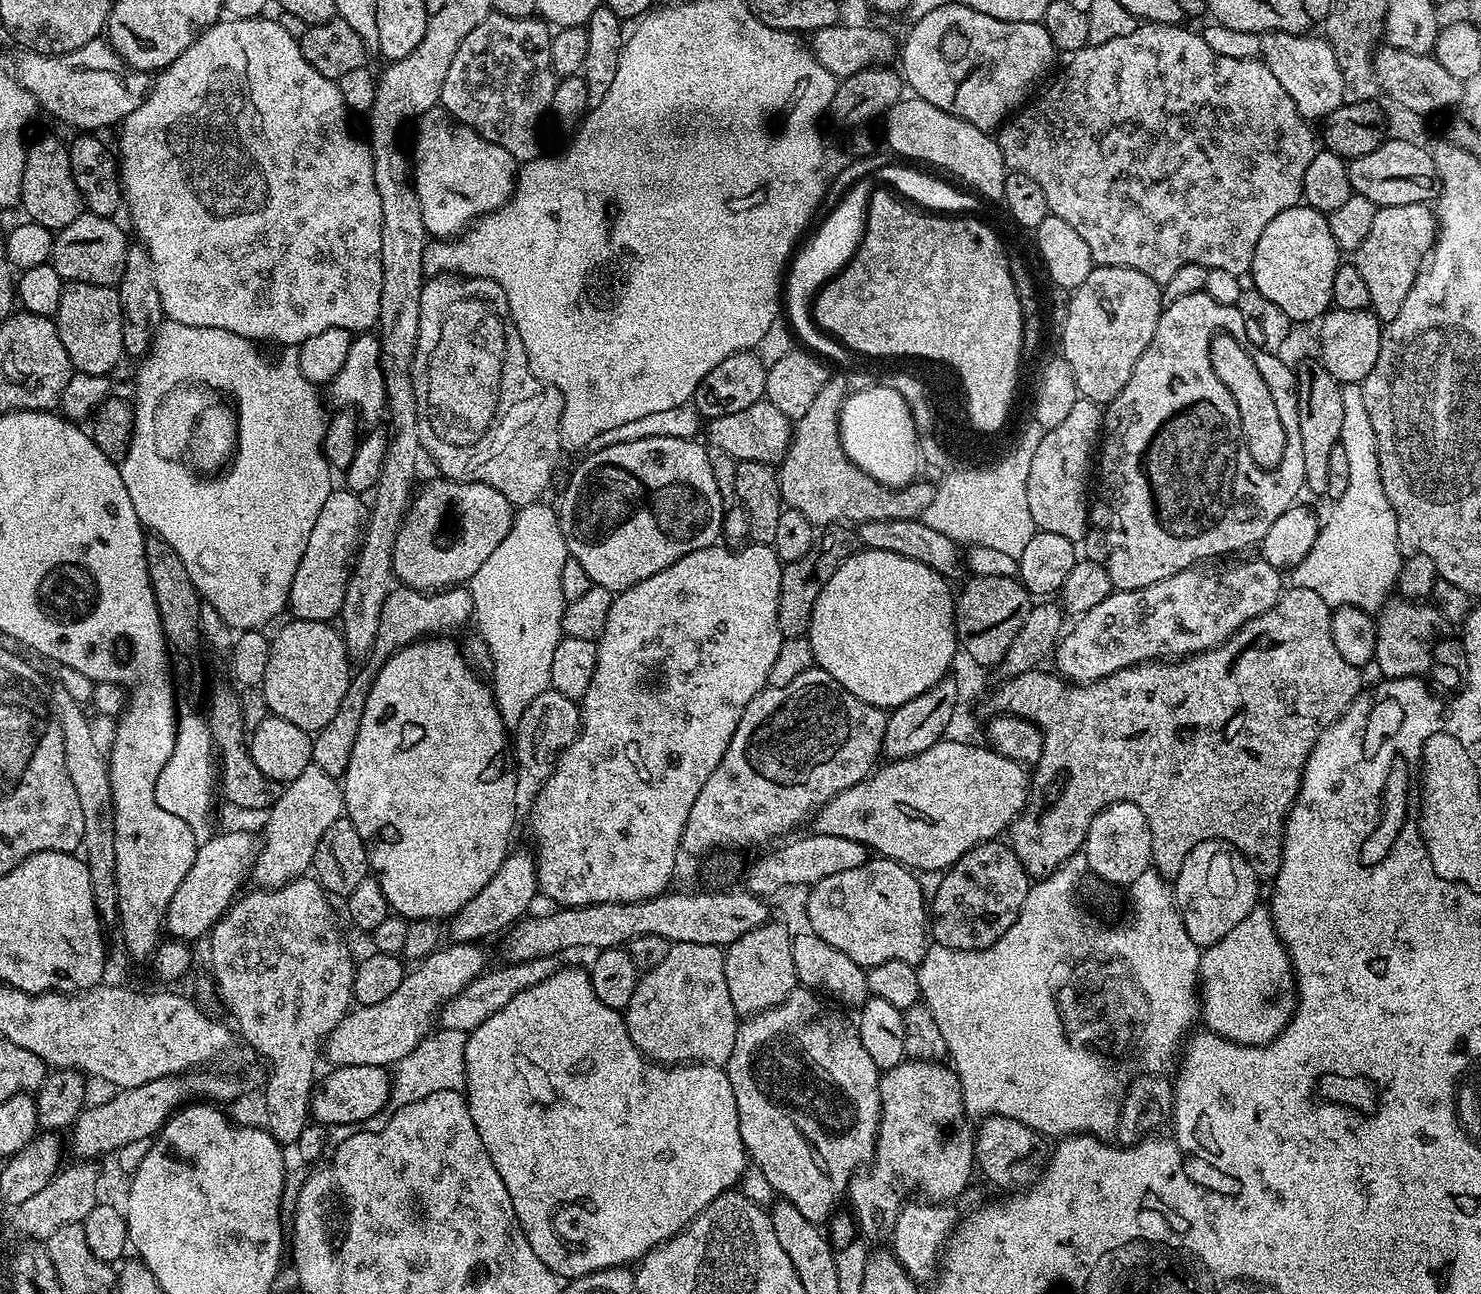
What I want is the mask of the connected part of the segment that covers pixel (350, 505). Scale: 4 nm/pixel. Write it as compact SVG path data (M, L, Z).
M334 488L318 512L317 521L310 530L309 541L302 560L295 570L288 595L289 611L295 619L306 621L333 621L341 610L348 574L362 543L367 518L370 514L364 498L347 488Z

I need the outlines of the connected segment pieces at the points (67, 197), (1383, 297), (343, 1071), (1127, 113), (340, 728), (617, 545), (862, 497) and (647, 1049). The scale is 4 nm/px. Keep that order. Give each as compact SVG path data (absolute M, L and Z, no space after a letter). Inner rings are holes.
M44 136L27 145L26 166L22 170L22 194L19 207L29 221L41 224L53 230L70 226L74 218L85 211L84 201L78 194L78 186L74 186L74 174L70 174L70 158L68 144L56 136Z
M1428 204L1377 208L1366 242L1354 253L1354 263L1366 281L1370 310L1381 322L1398 318L1398 310L1402 310L1410 286L1414 286L1416 276L1436 245L1437 231L1436 213Z
M342 1065L340 1067L333 1067L331 1071L333 1072L329 1076L321 1075L318 1083L312 1090L310 1116L315 1123L325 1126L335 1126L338 1124L360 1126L372 1116L381 1115L385 1111L384 1107L389 1107L392 1095L392 1077L388 1068L379 1068L377 1065Z
M1144 22L1136 27L1134 34L1126 34L1126 38L1089 44L1071 53L1060 77L1037 100L1029 99L998 129L998 143L1005 169L1030 174L1030 178L1042 186L1049 213L1062 218L1062 222L1066 222L1085 240L1097 265L1126 266L1146 274L1146 278L1161 286L1170 282L1170 277L1181 266L1191 264L1207 269L1230 270L1230 274L1238 277L1251 273L1254 250L1258 247L1258 238L1262 238L1262 230L1266 230L1266 225L1278 218L1282 210L1290 210L1301 203L1306 169L1310 167L1310 162L1314 162L1318 151L1317 133L1316 136L1312 133L1308 125L1311 123L1300 113L1298 106L1294 106L1294 98L1282 90L1278 78L1270 74L1270 66L1266 66L1263 59L1225 58L1222 54L1214 54L1199 31L1191 32L1184 27L1180 24Z
M396 586L388 592L386 601L382 604L378 618L378 634L375 635L374 646L369 652L364 665L351 675L346 688L346 696L334 717L330 718L322 730L315 733L312 739L312 763L316 764L331 777L341 779L348 769L350 754L353 753L354 741L358 736L358 726L361 725L362 711L365 710L366 698L377 678L378 670L398 649L404 648L413 641L425 636L444 636L452 630L462 627L475 615L473 596L464 586L450 586L432 593L407 586Z
M642 438L638 442L618 442L605 448L597 448L589 451L584 461L572 472L572 477L568 480L568 485L564 488L564 497L558 503L558 515L560 518L560 529L562 538L568 547L568 555L573 560L582 562L582 567L586 569L586 574L590 574L593 584L602 586L606 590L618 593L650 578L650 574L658 574L658 570L666 570L678 558L690 554L694 550L713 547L720 536L720 527L724 524L724 512L726 505L718 494L718 485L714 482L714 470L712 469L712 457L709 449L703 443L699 444L699 439L686 438Z
M833 375L824 383L822 390L814 398L814 403L807 408L806 414L795 421L792 430L792 441L786 450L784 459L778 465L780 473L780 498L787 507L798 510L798 514L810 518L814 526L827 526L830 524L843 524L847 522L852 526L873 524L883 520L919 520L924 515L926 506L934 502L936 484L932 482L913 482L903 488L892 488L880 484L870 474L863 472L855 465L843 449L840 441L839 420L843 402L850 393L850 386L842 377Z
M672 944L666 958L641 975L634 990L634 998L630 998L623 1018L634 1046L638 1046L638 1050L649 1061L665 1066L690 1063L727 1065L734 1050L738 1014L734 1010L734 1002L730 1002L730 989L726 987L724 954L725 949L718 944Z

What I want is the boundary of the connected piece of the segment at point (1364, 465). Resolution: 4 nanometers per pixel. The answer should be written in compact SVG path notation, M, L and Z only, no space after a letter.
M1346 384L1343 385L1343 390L1342 434L1340 435L1339 444L1346 450L1346 459L1348 459L1348 469L1350 470L1350 483L1346 486L1346 491L1342 493L1342 498L1338 498L1331 505L1332 509L1329 510L1328 517L1323 517L1318 538L1314 538L1314 546L1310 546L1310 554L1306 554L1306 558L1302 558L1302 562L1298 562L1298 566L1291 569L1291 583L1298 588L1314 590L1314 594L1318 594L1318 598L1322 598L1322 602L1326 602L1329 608L1333 610L1340 607L1358 607L1366 613L1376 614L1388 603L1390 597L1393 595L1394 589L1397 587L1397 576L1402 563L1402 553L1400 543L1398 542L1398 518L1394 514L1394 510L1390 506L1390 498L1386 498L1386 490L1382 486L1382 474L1380 473L1378 450L1376 449L1378 446L1378 438L1374 438L1374 426L1370 423L1369 412L1366 411L1366 398L1362 398L1362 387L1359 384Z

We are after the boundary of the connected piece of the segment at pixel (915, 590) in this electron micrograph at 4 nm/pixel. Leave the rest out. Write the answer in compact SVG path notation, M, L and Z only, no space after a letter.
M873 548L857 550L850 558L846 558L846 562L842 562L842 566L838 566L838 570L834 570L834 578L830 578L830 582L826 582L822 586L822 590L818 594L818 602L814 602L807 638L812 647L815 667L826 670L826 674L830 674L830 678L834 678L834 682L838 682L846 690L850 690L850 694L854 694L854 698L872 704L876 708L891 710L910 702L910 698L918 698L918 694L930 690L930 686L934 686L939 680L945 679L949 675L948 667L951 666L956 652L958 656L954 592L951 592L948 587L950 584L945 577L930 570L930 566L922 566L922 562L914 562L914 558L906 558L902 554L890 554L890 550L874 550Z

